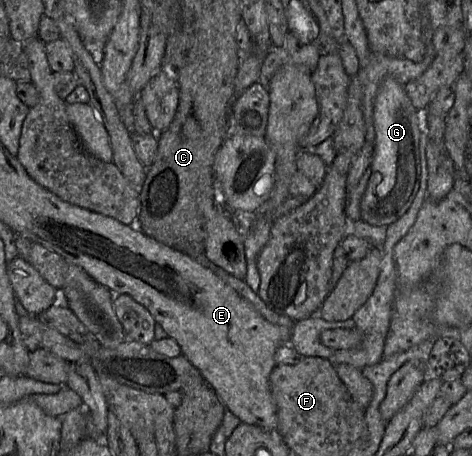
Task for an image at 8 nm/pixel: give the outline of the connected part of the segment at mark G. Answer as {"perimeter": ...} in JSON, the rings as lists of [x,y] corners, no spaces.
{"perimeter":[[[392,77],[383,80],[374,103],[375,141],[371,176],[360,201],[360,219],[388,226],[412,204],[421,178],[420,141],[424,140],[422,113],[412,104],[405,86]]]}

